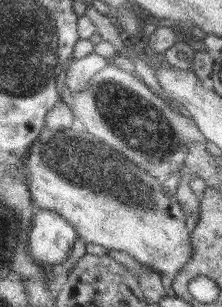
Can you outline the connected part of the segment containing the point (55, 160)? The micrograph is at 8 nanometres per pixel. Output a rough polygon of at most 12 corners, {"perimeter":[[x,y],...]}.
{"perimeter":[[44,127],[31,203],[84,242],[175,277],[174,196],[101,140]]}

